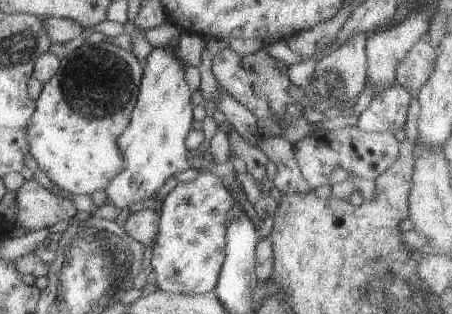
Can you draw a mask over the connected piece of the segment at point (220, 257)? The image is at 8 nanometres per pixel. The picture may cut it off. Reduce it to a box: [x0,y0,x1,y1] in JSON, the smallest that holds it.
[149,170,234,295]

